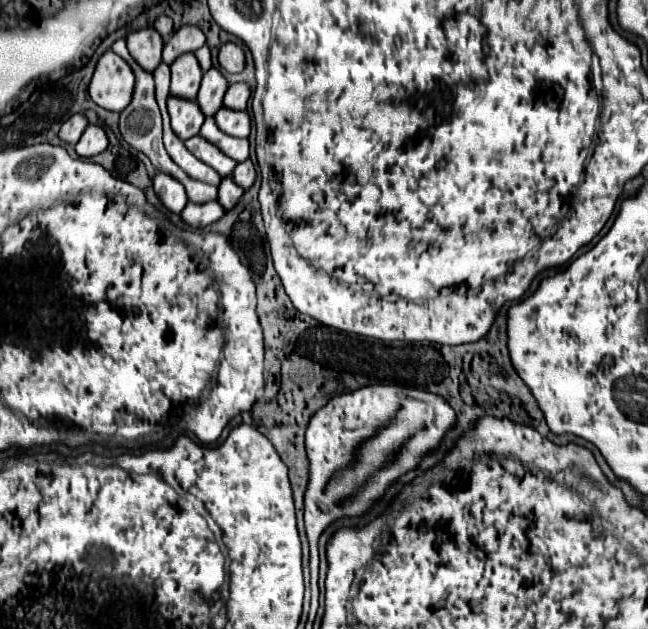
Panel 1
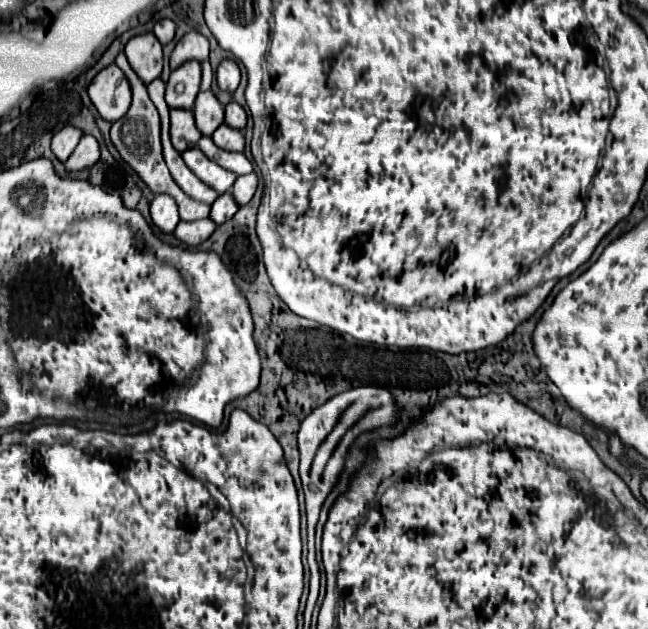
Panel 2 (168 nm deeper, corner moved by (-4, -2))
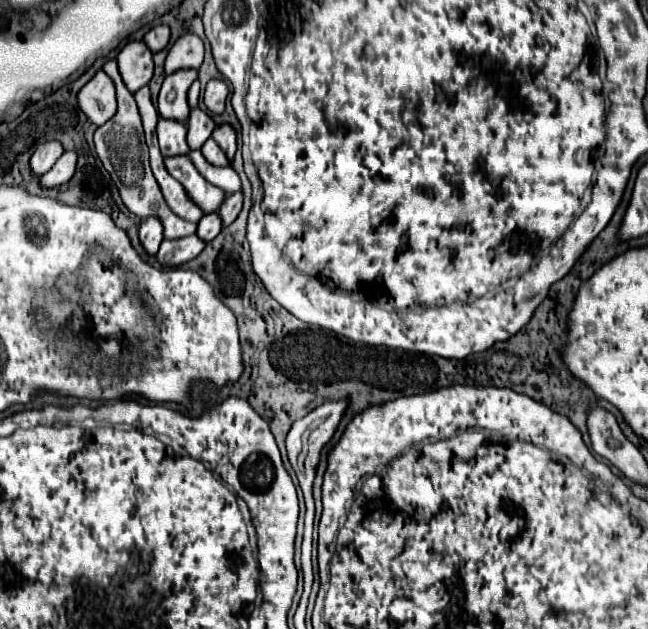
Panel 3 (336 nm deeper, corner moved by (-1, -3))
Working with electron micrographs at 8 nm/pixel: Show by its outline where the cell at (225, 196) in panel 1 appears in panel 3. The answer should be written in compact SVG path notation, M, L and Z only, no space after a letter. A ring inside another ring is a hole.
M217 213L203 215L203 219L197 225L197 237L205 239L205 243L215 239L219 235L219 231L221 231L221 217Z

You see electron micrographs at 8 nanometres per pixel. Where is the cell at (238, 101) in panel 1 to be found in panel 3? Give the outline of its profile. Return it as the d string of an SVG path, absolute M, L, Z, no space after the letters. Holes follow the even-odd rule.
M221 125L213 131L211 135L215 139L215 143L219 143L221 151L227 155L229 161L233 161L233 155L235 155L235 149L237 149L237 139L235 139L235 131L233 127L229 125Z

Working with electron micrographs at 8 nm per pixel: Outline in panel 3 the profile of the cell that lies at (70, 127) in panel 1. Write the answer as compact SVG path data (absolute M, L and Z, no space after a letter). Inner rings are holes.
M59 141L41 143L41 145L35 149L35 153L31 155L31 161L29 161L31 171L33 171L37 177L43 175L43 173L47 173L47 171L55 165L55 161L61 157L61 153L63 153L63 147L61 147Z

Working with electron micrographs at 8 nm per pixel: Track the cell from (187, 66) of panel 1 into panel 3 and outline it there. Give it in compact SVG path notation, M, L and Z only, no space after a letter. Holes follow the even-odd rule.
M181 69L165 77L163 87L159 91L159 115L161 117L187 121L187 115L189 115L187 91L195 79L197 79L195 69Z

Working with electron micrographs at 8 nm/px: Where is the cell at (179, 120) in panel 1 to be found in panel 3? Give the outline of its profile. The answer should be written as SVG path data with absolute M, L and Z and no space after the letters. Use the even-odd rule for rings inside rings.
M159 119L157 125L157 139L159 139L159 149L163 157L171 155L187 155L189 147L185 141L187 129L183 123L173 121L173 119Z

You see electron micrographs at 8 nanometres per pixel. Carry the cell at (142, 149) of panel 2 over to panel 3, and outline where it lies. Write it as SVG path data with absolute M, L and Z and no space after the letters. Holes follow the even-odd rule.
M107 61L103 65L103 71L113 79L115 89L117 89L117 113L113 115L111 121L107 121L105 125L97 127L93 141L95 141L95 151L97 157L101 159L103 167L107 169L107 173L111 175L111 181L115 183L115 187L121 193L121 199L125 203L125 207L129 209L129 213L137 215L139 219L147 219L147 217L157 217L163 223L163 237L165 239L181 239L187 235L193 235L197 225L189 223L185 219L181 219L179 215L175 215L167 203L163 201L163 195L159 191L159 185L155 183L155 177L151 173L149 167L149 151L147 145L143 141L143 127L141 127L141 117L139 117L139 109L137 103L133 99L133 93L127 91L127 87L123 85L119 71L117 71L117 63L115 61Z

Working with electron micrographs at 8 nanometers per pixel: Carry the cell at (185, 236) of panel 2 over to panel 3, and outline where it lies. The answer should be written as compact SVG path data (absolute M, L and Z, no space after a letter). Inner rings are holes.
M197 235L163 241L159 247L159 253L157 253L157 261L161 265L179 267L179 265L195 259L203 251L203 247L205 247L205 243L201 239L197 239Z

